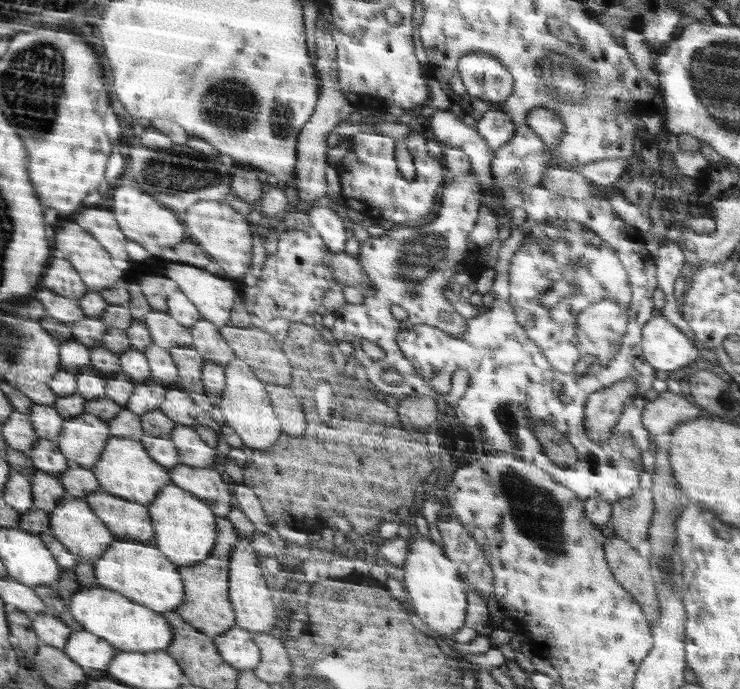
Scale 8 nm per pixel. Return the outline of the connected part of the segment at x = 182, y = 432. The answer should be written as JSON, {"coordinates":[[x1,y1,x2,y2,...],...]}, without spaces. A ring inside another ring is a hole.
{"coordinates":[[176,423,169,438,178,449,178,462,180,463,206,468,216,458,214,447,210,447,204,439,201,439,201,436,197,435,191,426]]}

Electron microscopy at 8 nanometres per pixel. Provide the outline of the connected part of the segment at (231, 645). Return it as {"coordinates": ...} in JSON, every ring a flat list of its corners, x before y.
{"coordinates":[[234,626,226,633,213,637,222,659,241,672,253,671,262,661,261,647,253,640,253,633]]}

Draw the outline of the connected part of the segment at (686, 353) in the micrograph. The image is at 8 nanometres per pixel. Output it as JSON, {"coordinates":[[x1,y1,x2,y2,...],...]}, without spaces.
{"coordinates":[[664,315,652,318,642,329,645,359,658,370,677,375,678,368,696,360,696,350,688,338]]}

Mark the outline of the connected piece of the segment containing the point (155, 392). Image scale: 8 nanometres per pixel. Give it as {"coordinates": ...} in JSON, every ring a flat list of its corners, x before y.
{"coordinates":[[153,381,139,382,136,384,129,402,123,408,140,416,157,409,160,410,160,404,164,402,167,390,167,386]]}

